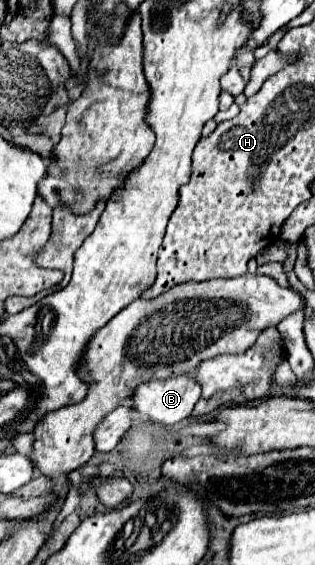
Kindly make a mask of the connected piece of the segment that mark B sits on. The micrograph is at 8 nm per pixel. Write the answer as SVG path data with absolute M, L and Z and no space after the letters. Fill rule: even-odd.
M172 377L158 381L144 381L130 395L130 407L136 413L148 415L154 423L176 425L186 419L200 399L200 385L188 377Z

